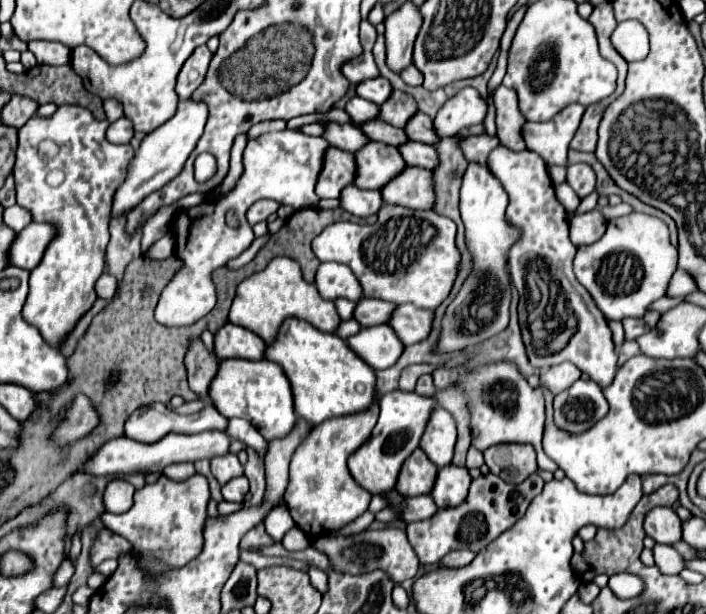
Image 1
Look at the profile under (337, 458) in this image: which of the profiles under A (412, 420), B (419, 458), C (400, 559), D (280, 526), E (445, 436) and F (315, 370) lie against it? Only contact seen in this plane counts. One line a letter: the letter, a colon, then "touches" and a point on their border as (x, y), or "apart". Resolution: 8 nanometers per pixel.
A: touches (356, 450)
B: apart
C: touches (318, 536)
D: touches (290, 514)
E: apart
F: touches (345, 416)

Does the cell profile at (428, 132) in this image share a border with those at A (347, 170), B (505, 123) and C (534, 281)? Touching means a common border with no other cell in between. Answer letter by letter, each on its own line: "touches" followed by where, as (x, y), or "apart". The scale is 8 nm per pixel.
A: apart
B: apart
C: apart

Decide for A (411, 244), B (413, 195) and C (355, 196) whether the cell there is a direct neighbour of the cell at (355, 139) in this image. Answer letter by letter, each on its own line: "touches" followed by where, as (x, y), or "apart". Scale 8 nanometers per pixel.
A: apart
B: apart
C: apart

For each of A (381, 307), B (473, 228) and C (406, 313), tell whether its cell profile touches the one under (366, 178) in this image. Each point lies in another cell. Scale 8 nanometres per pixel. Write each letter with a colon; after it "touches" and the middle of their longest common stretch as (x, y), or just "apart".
A: apart
B: apart
C: apart

